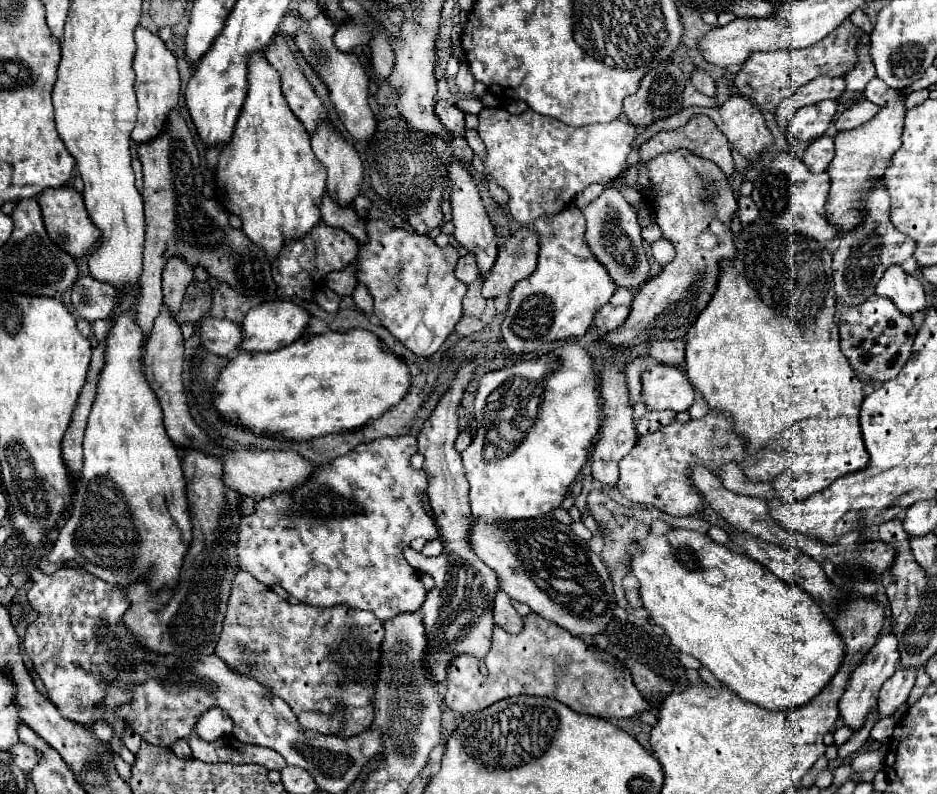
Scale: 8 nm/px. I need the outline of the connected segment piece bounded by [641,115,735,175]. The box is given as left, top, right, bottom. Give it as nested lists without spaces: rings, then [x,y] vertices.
[[[699,115],[689,119],[683,127],[675,131],[659,131],[647,143],[641,145],[641,161],[653,159],[659,153],[675,151],[675,149],[689,149],[697,155],[715,161],[725,175],[733,175],[733,159],[731,147],[727,137],[713,125],[707,115]]]

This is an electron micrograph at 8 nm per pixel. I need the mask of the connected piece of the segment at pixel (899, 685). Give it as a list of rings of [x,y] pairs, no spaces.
[[[899,667],[887,679],[887,683],[883,683],[881,693],[879,693],[879,713],[881,713],[881,717],[893,715],[895,709],[907,701],[909,691],[913,689],[915,677],[917,677],[917,669]]]

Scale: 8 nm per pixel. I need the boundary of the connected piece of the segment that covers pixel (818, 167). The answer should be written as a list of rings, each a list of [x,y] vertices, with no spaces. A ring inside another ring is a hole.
[[[819,137],[817,141],[813,141],[807,151],[805,151],[805,165],[811,169],[811,171],[823,171],[829,167],[831,163],[831,157],[835,155],[835,145],[833,145],[833,139],[831,137]]]

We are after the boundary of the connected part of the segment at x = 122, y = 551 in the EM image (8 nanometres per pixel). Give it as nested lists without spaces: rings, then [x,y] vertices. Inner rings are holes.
[[[133,309],[119,311],[111,319],[111,331],[105,339],[105,363],[97,381],[97,395],[87,419],[83,449],[83,471],[73,497],[73,507],[51,551],[39,559],[43,573],[53,573],[67,561],[75,561],[95,577],[113,583],[127,585],[135,577],[143,577],[147,565],[155,565],[155,581],[175,581],[179,577],[179,565],[183,553],[191,543],[191,521],[185,497],[185,479],[181,471],[179,451],[167,437],[163,427],[163,413],[159,401],[145,377],[145,335],[137,325]]]

